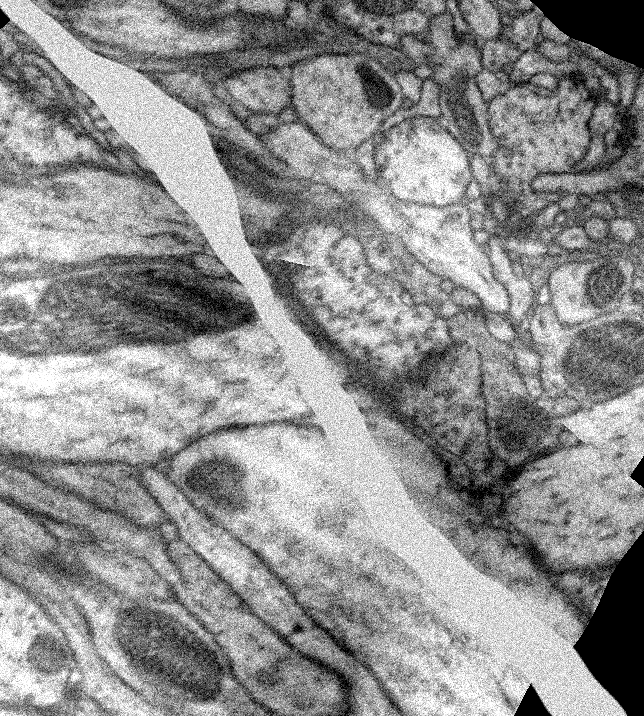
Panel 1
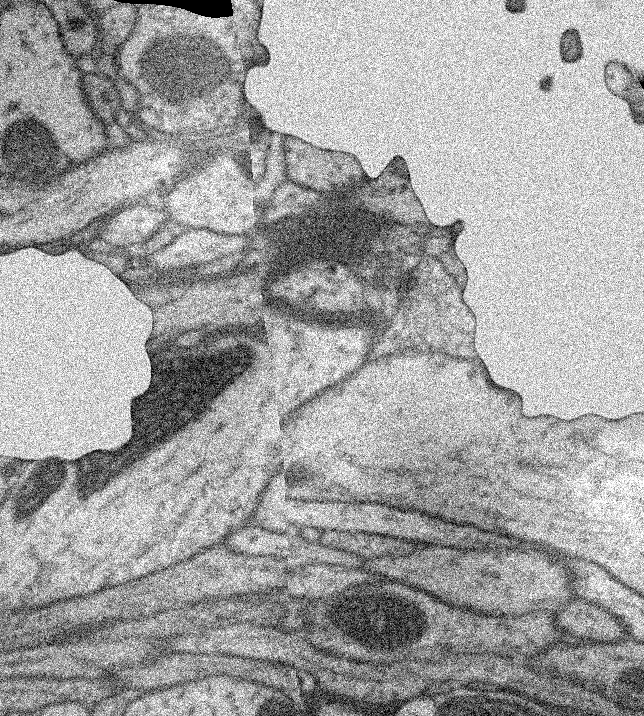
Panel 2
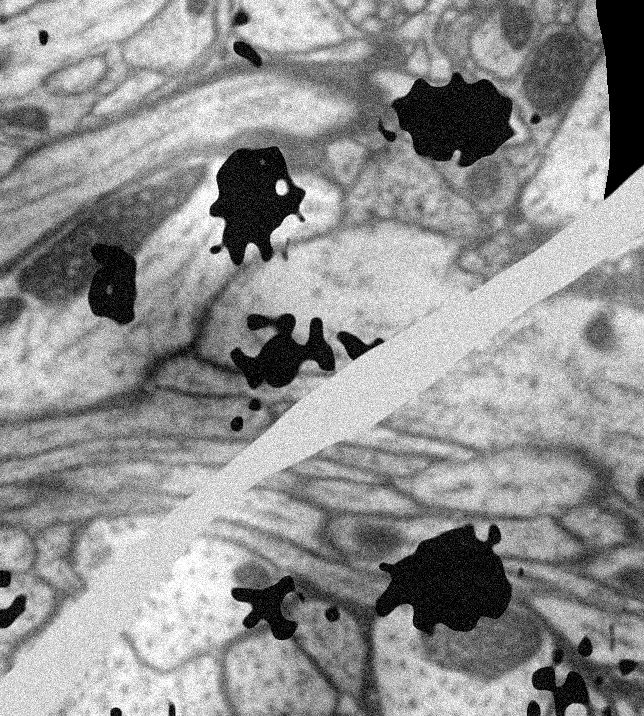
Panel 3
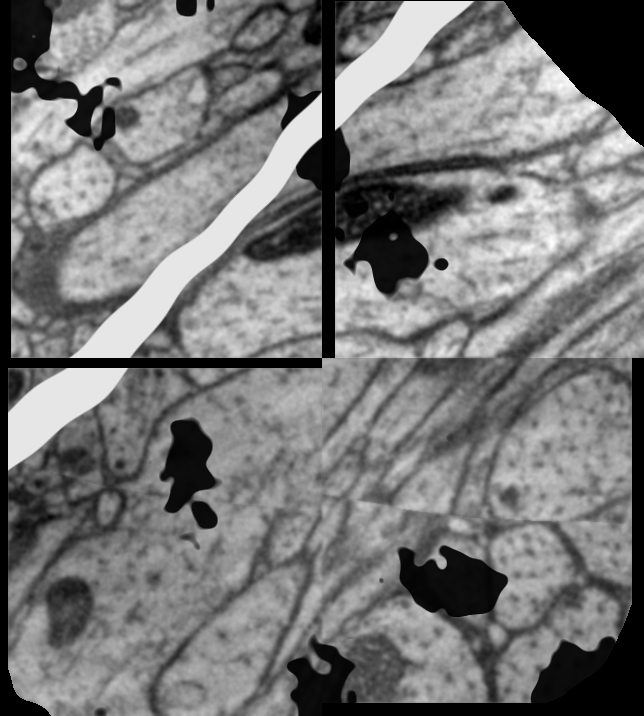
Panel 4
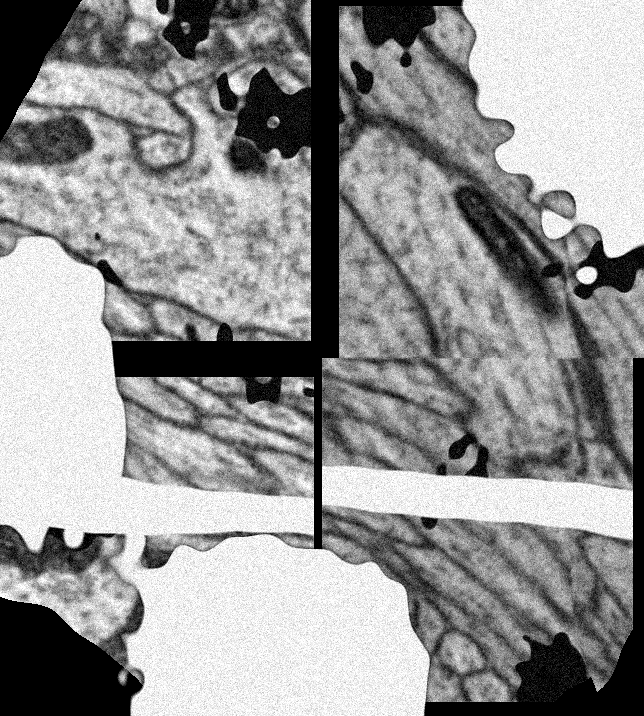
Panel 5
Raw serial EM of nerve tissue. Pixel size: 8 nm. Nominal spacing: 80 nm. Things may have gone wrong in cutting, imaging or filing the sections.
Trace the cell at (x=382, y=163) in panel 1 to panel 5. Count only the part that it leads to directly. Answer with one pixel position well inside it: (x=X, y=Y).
(x=460, y=41)

